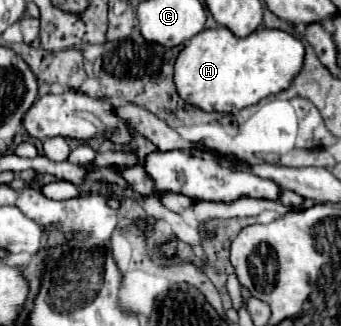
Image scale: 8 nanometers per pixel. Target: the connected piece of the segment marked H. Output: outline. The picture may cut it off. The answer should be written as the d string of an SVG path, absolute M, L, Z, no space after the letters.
M225 27L197 33L177 55L173 83L179 97L203 111L235 113L269 95L285 91L303 65L303 43L277 29L257 29L247 37L235 37Z

